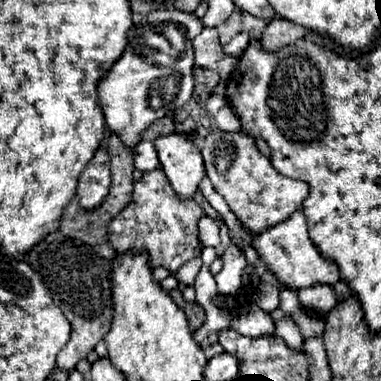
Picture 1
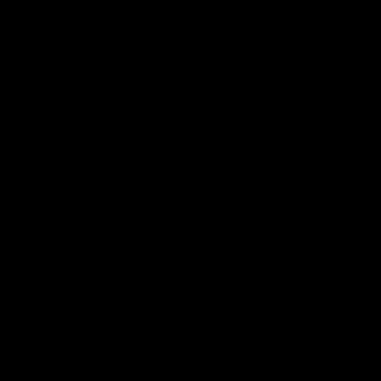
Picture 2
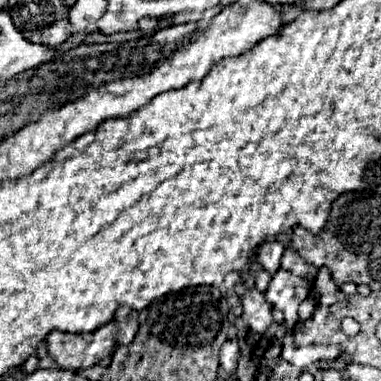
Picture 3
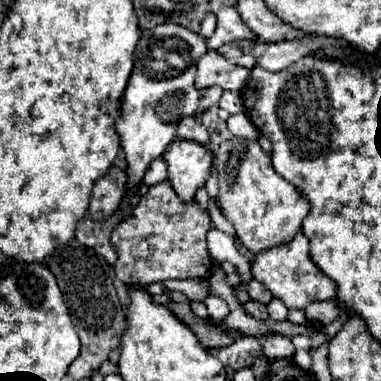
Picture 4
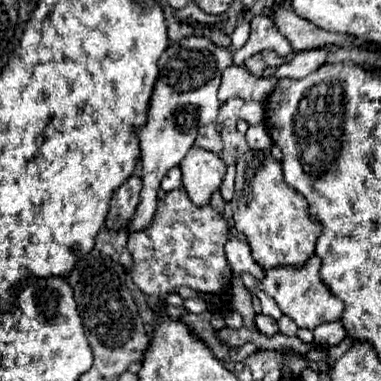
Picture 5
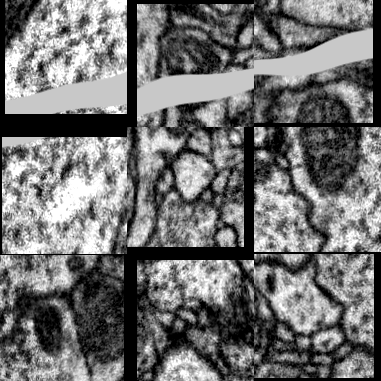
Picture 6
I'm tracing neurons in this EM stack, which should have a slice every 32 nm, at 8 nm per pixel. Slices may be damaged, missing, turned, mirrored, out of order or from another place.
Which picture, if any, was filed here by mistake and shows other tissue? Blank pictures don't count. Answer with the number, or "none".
3

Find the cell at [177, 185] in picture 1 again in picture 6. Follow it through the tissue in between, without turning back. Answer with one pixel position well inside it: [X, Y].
[194, 173]

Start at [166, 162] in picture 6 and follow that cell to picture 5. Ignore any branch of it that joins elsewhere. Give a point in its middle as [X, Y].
[184, 101]

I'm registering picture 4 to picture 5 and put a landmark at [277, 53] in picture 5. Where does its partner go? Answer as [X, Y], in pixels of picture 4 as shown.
[248, 44]

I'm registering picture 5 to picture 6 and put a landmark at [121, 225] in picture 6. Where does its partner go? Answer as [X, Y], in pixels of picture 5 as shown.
[114, 198]

